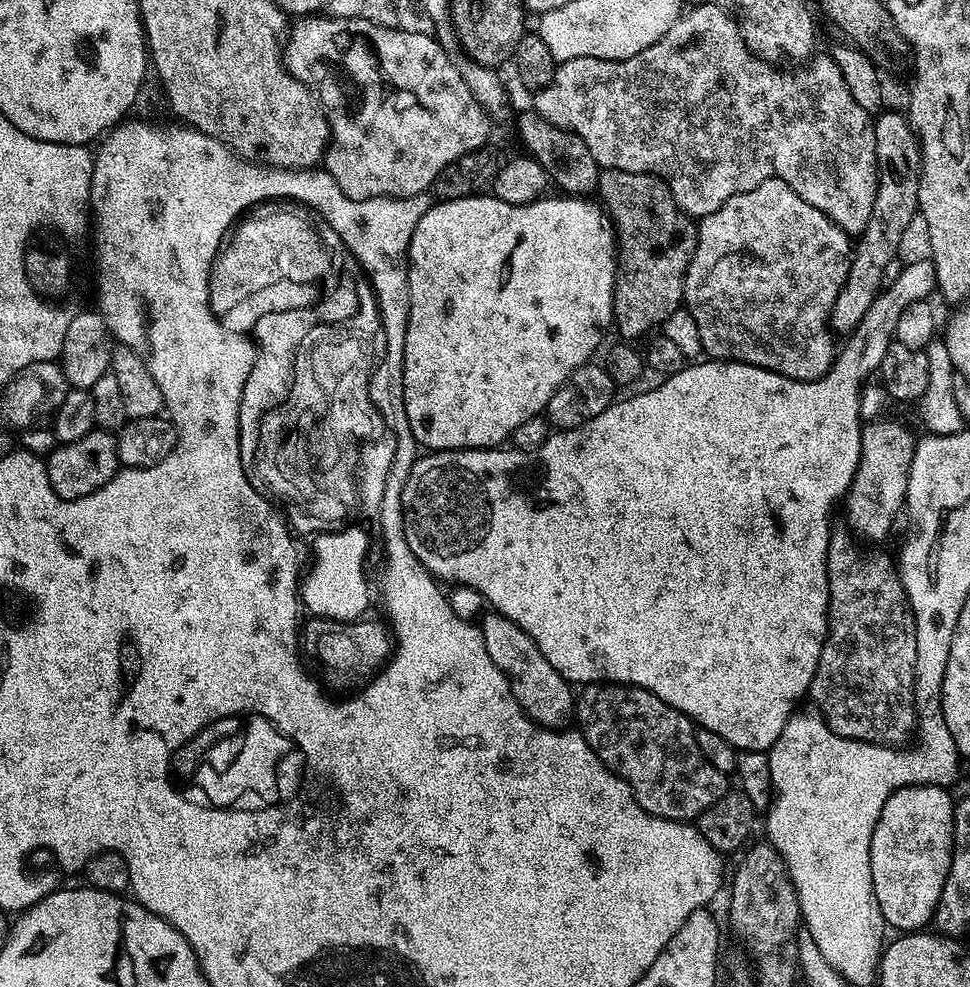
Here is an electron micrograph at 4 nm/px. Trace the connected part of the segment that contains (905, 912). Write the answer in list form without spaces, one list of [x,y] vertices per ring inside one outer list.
[[[935,783],[913,784],[907,788],[900,788],[900,796],[892,793],[892,860],[932,860],[932,864],[920,864],[920,868],[912,868],[912,864],[904,864],[904,876],[880,876],[884,868],[884,860],[888,860],[888,836],[880,832],[880,828],[874,826],[874,838],[870,842],[870,874],[872,875],[872,889],[876,895],[876,904],[880,913],[884,915],[884,923],[889,929],[896,930],[920,930],[924,923],[933,919],[936,903],[940,901],[942,886],[948,877],[948,867],[952,861],[952,814],[954,800],[951,800],[940,788],[935,788]]]

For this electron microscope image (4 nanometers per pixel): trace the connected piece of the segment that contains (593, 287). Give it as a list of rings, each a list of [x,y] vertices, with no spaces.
[[[491,194],[458,198],[457,200],[441,200],[433,203],[432,207],[426,210],[426,214],[422,214],[422,218],[408,243],[408,258],[406,261],[408,266],[408,325],[402,329],[402,367],[400,369],[400,387],[404,393],[402,416],[410,422],[412,437],[416,439],[416,443],[421,449],[431,450],[432,452],[450,452],[465,448],[494,448],[503,445],[518,425],[530,418],[541,415],[547,409],[550,398],[554,398],[554,394],[558,389],[572,378],[574,370],[578,370],[583,364],[589,363],[595,357],[592,355],[595,354],[596,347],[603,342],[604,331],[613,327],[612,307],[616,301],[618,287],[618,235],[613,221],[610,219],[608,212],[595,199],[593,199],[594,201],[588,200],[592,198],[581,198],[576,194],[568,194],[563,198],[559,195],[556,195],[557,197],[551,196],[535,200],[529,204],[502,202]]]

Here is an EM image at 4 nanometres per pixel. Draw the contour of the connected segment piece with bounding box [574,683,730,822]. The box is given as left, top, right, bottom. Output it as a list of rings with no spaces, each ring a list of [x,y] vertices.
[[[585,684],[579,689],[574,700],[574,713],[578,730],[586,738],[586,742],[594,750],[596,759],[611,775],[622,778],[626,786],[630,786],[632,797],[642,810],[651,816],[663,820],[681,822],[699,821],[700,815],[724,793],[729,791],[729,777],[717,772],[696,746],[694,725],[687,716],[674,710],[662,698],[650,694],[641,688],[617,686],[615,684]]]

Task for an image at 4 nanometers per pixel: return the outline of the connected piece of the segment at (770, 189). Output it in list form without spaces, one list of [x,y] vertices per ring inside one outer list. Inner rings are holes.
[[[767,180],[762,182],[762,186],[754,186],[754,190],[739,192],[737,196],[730,198],[721,208],[714,210],[714,214],[703,217],[699,221],[696,230],[696,249],[684,279],[684,304],[694,318],[694,322],[698,322],[698,338],[702,342],[704,352],[714,360],[737,360],[739,364],[753,364],[759,368],[789,376],[791,380],[816,380],[820,376],[825,376],[832,366],[833,357],[831,355],[812,356],[812,348],[808,345],[808,339],[826,328],[832,303],[838,298],[848,277],[848,266],[853,252],[849,233],[843,232],[833,220],[826,218],[822,210],[814,210],[810,202],[798,198],[798,194],[794,194],[794,190],[786,186],[786,182]]]

